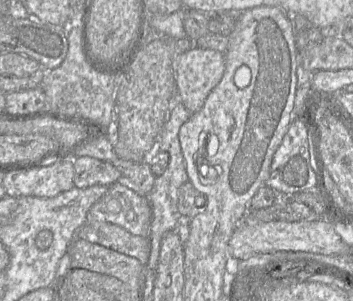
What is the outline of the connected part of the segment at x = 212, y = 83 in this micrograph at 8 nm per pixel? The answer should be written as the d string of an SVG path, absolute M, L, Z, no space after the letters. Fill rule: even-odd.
M193 46L174 56L172 67L180 101L193 114L203 107L210 92L221 81L225 72L225 54Z

